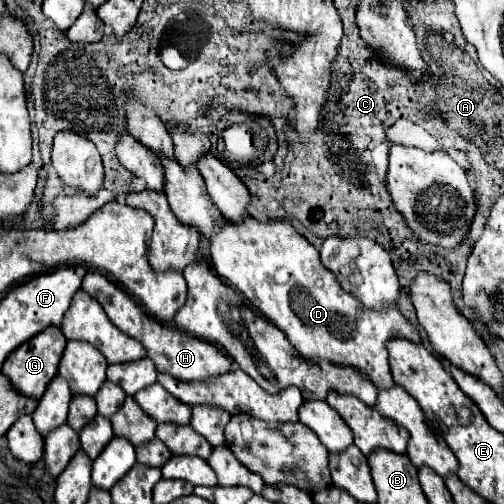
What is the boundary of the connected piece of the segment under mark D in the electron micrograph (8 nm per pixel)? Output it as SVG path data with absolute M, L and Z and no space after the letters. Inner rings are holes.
M254 217L244 219L240 225L228 223L220 233L210 237L210 257L216 275L224 279L230 287L236 287L250 301L250 307L254 311L258 311L264 319L282 329L302 357L324 359L334 365L354 367L358 373L370 379L376 389L386 391L394 387L386 343L390 339L408 339L412 343L420 343L420 333L402 317L398 309L388 307L384 311L370 311L364 309L356 297L350 297L350 293L342 291L334 275L320 263L318 249L314 249L288 223L260 223Z

